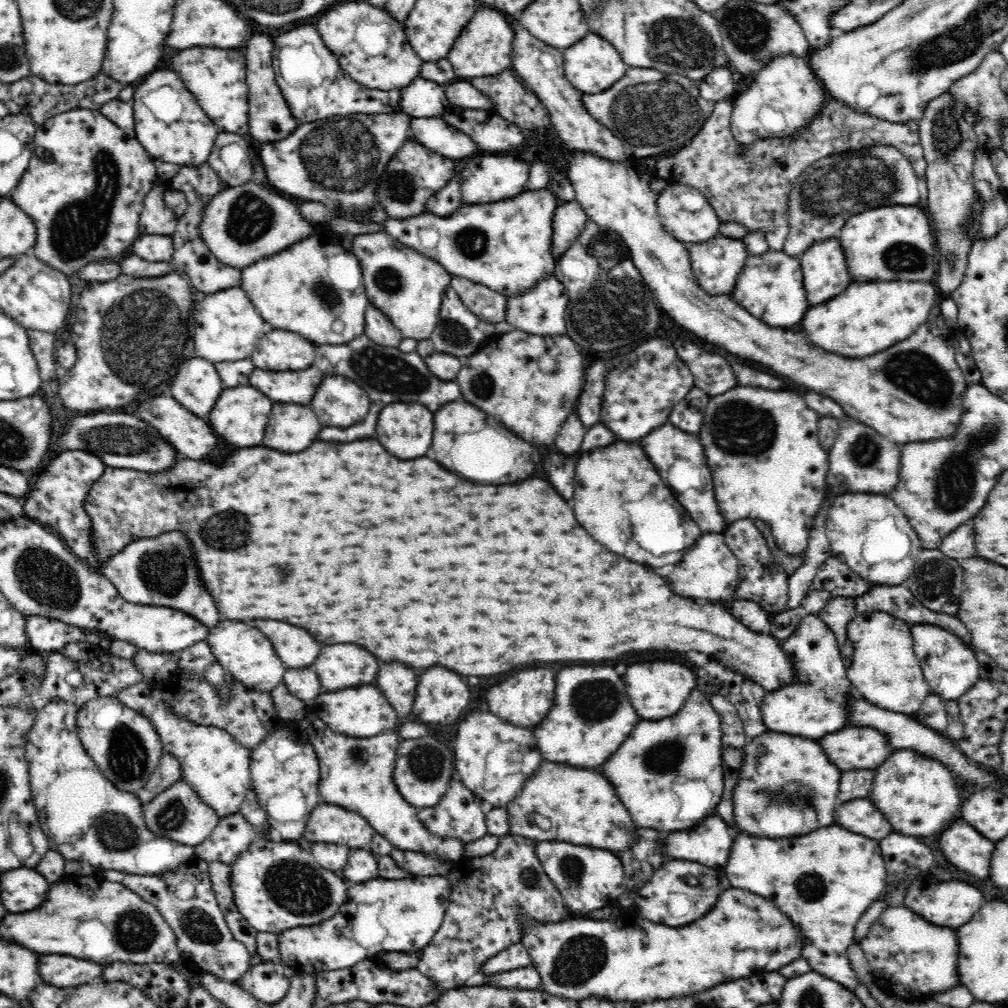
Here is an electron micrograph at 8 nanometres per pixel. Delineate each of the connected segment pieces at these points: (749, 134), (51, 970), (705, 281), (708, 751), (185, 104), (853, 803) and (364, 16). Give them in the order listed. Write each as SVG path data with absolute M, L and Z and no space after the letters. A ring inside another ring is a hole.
M792 54L775 56L761 69L758 69L758 72L752 73L749 78L750 82L746 84L748 88L744 90L741 86L739 93L734 97L730 122L732 135L742 149L748 148L757 140L768 137L791 137L796 131L807 127L813 116L821 111L822 105L829 99L828 94L824 91L824 86L816 78L808 62L802 56L792 56Z
M40 956L38 960L40 978L44 984L54 984L58 988L88 984L96 976L102 974L102 964L94 964L88 960L78 960L72 956Z
M718 234L714 238L710 238L708 242L689 244L688 249L695 279L698 287L702 287L702 291L706 291L712 296L733 292L738 275L749 255L741 239L726 238Z
M697 688L690 692L689 697L686 699L686 702L682 705L682 708L675 714L660 720L640 720L638 724L634 727L634 730L630 732L630 736L626 738L626 742L606 760L606 764L602 764L602 774L612 782L612 786L614 786L614 790L616 790L616 794L620 796L620 800L622 800L622 804L626 806L626 810L630 812L630 816L634 816L634 824L638 827L642 828L650 828L655 829L661 833L670 833L674 831L680 830L688 830L694 826L696 826L701 820L704 820L706 817L712 814L712 810L715 806L718 806L718 802L722 800L722 794L724 794L724 769L722 769L722 729L721 729L721 716L716 712L716 709L711 705L711 697L706 693L698 690ZM688 780L702 780L706 783L710 792L712 792L713 799L711 804L680 804L678 798L675 796L674 790L672 790L672 786L674 784L682 784Z
M156 69L143 77L135 84L132 101L135 137L148 150L149 155L162 160L162 162L182 166L195 167L208 162L208 156L210 156L210 150L214 148L218 130L216 130L214 123L208 120L208 115L200 110L198 102L186 90L186 85L174 71L170 69ZM162 88L170 88L170 90L178 92L177 104L180 104L180 114L174 112L174 116L178 116L178 120L174 120L174 122L164 122L160 118L156 118L156 114L152 110L154 102L150 104L150 92L162 92Z
M855 799L838 804L834 824L878 842L894 832L891 824L870 800Z
M348 2L328 14L324 14L316 24L318 34L324 44L334 52L345 72L362 87L380 91L394 91L409 86L418 78L422 60L406 42L403 22L396 22L383 8L376 8L369 2Z

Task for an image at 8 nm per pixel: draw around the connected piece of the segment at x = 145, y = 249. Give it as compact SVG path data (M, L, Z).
M140 235L130 247L130 254L138 255L148 262L171 263L174 241L171 235Z

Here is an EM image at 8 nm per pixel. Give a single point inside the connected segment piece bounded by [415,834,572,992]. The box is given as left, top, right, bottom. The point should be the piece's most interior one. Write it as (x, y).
(490, 894)

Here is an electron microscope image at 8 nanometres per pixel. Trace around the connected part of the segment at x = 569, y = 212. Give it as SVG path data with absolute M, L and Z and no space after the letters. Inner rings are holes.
M576 200L561 202L554 212L552 254L558 258L576 242L589 221L584 209Z

